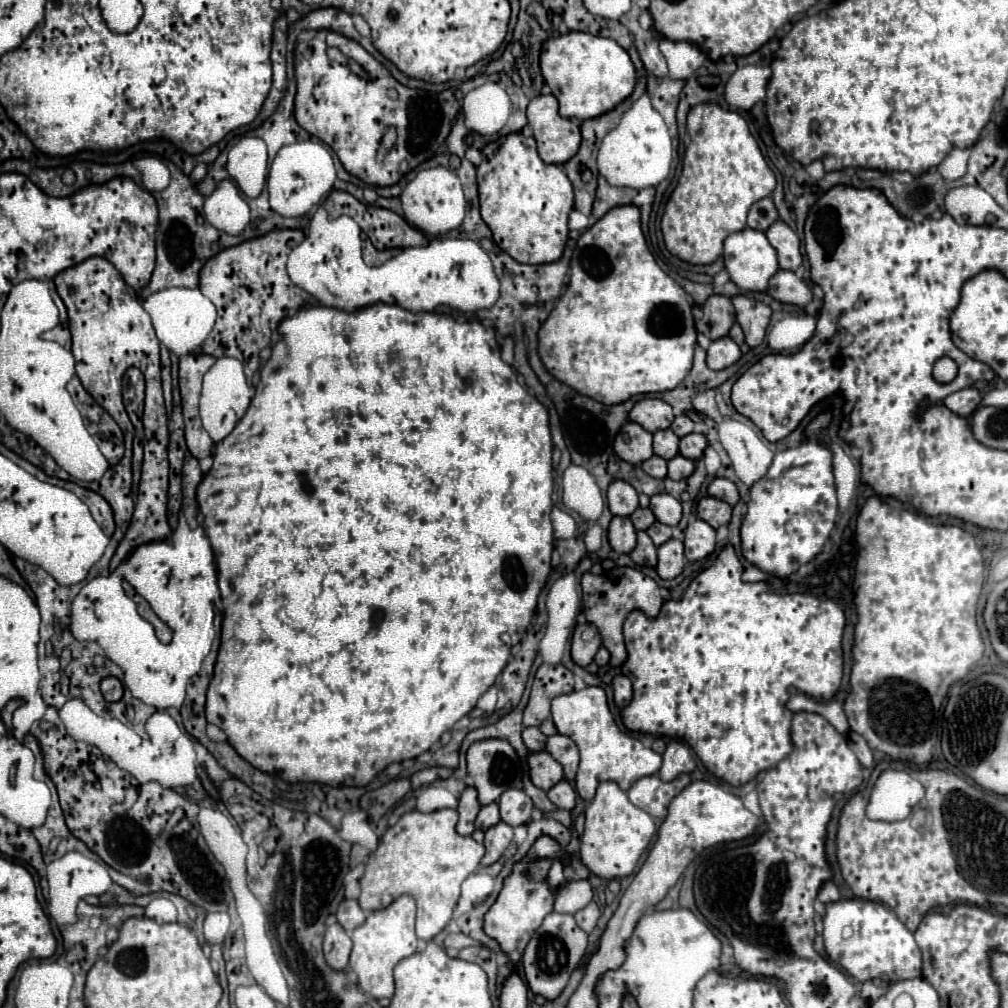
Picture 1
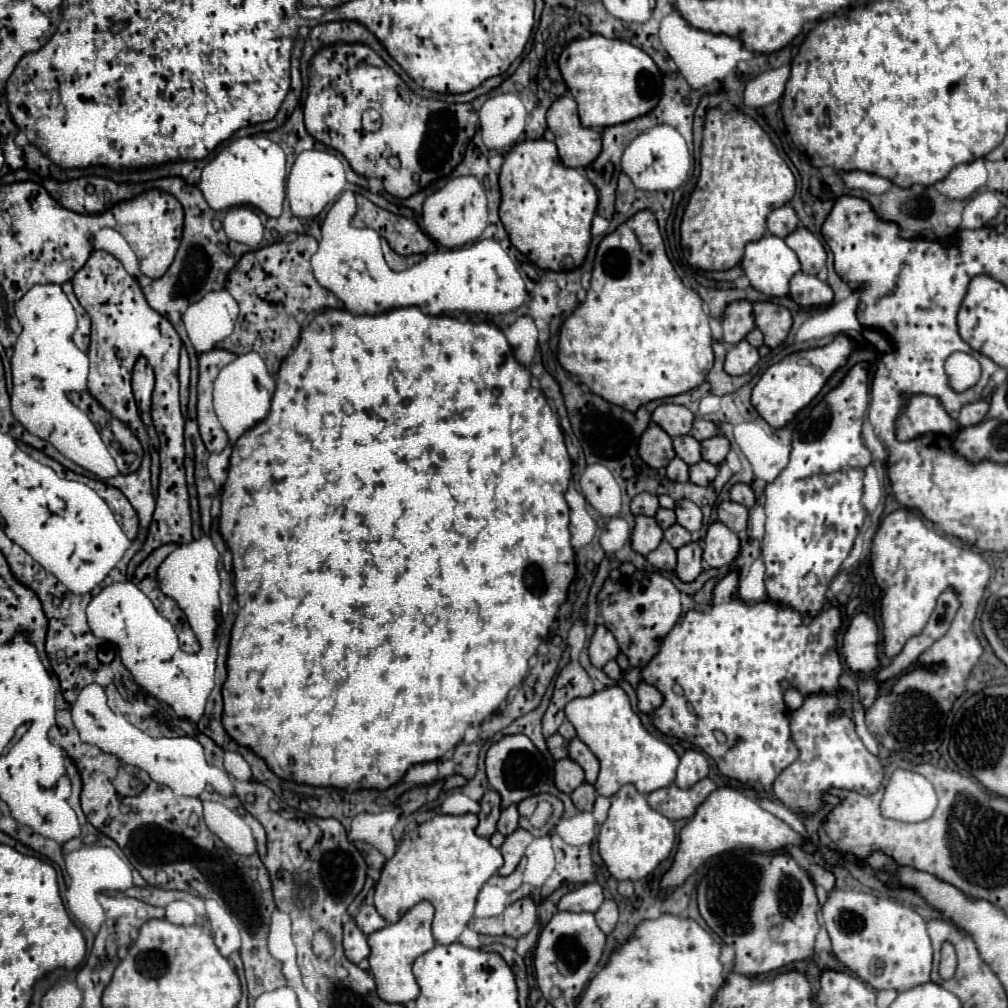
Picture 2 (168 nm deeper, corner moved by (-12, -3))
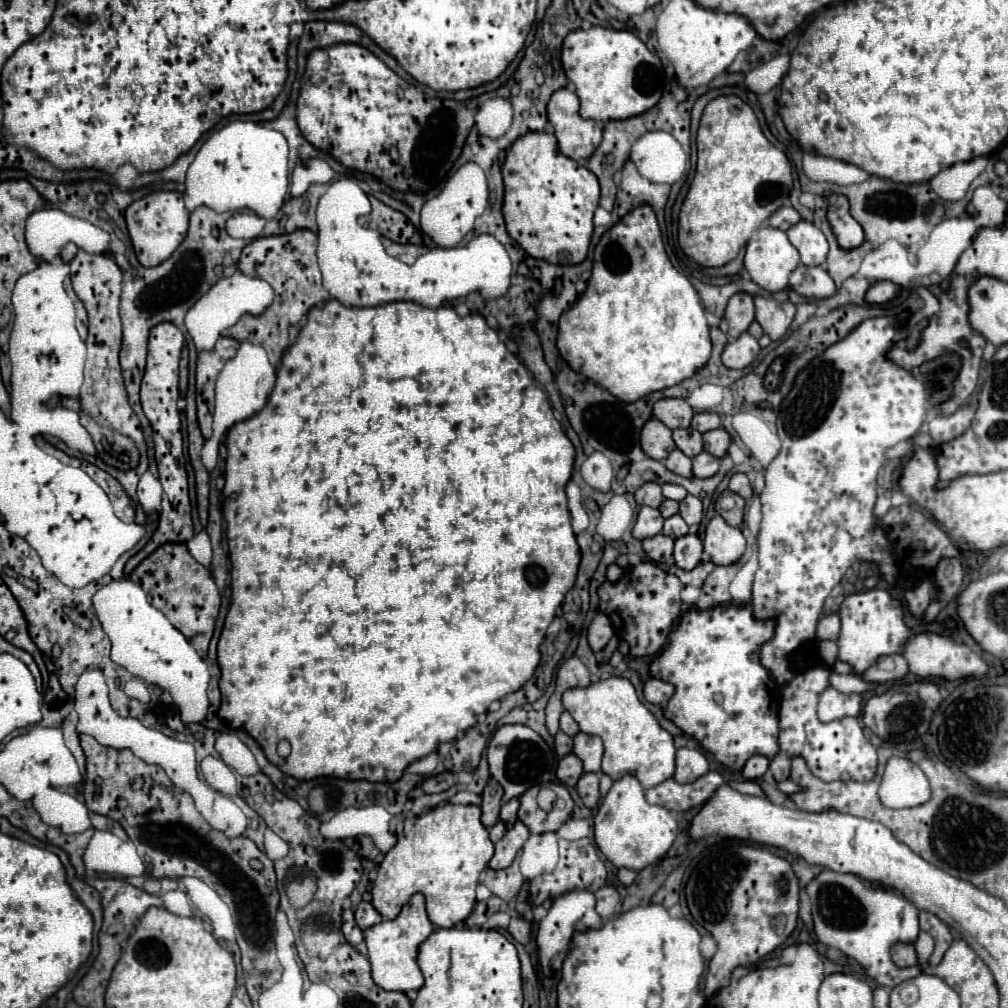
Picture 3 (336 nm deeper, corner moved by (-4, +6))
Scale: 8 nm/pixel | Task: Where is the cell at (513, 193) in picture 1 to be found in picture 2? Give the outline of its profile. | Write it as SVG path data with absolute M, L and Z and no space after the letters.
M523 140L507 154L499 174L499 216L511 244L543 270L569 272L583 264L591 244L591 220L597 214L597 190L575 168L567 168L549 140Z

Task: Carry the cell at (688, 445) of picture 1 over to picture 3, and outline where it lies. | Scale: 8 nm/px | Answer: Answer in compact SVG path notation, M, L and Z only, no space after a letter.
M723 427L713 429L709 433L703 433L703 449L707 453L713 453L713 457L721 459L727 453L729 443L731 443L731 437L729 437L729 433Z

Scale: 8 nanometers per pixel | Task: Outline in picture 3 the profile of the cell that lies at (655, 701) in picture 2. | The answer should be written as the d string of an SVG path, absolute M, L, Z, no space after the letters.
M647 679L643 685L643 695L649 703L661 705L661 703L667 703L669 697L673 695L673 685L659 679Z

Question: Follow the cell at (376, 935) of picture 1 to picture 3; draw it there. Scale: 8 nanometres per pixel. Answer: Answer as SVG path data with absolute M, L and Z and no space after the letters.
M421 893L413 895L395 919L383 919L381 923L365 931L367 957L371 963L373 981L385 991L409 991L423 985L423 975L417 967L417 947L433 933L433 923L425 913L425 897Z

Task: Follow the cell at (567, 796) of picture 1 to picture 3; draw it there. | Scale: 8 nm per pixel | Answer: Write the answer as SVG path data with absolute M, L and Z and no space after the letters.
M583 773L577 781L577 793L579 797L583 799L585 807L589 809L595 809L601 801L601 795L599 795L599 777L597 773Z

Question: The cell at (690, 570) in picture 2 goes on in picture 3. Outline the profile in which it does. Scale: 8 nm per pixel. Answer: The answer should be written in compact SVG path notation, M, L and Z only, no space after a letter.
M683 535L675 539L675 565L681 569L693 569L701 561L703 545L697 535Z

